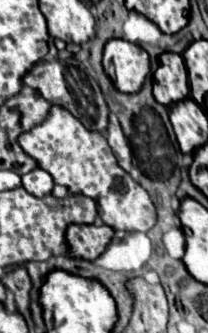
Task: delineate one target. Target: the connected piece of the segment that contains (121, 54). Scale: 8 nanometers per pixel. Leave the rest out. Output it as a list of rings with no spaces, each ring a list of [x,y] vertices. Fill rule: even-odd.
[[[112,38],[104,44],[102,68],[120,92],[138,92],[150,72],[146,50],[124,38]]]

